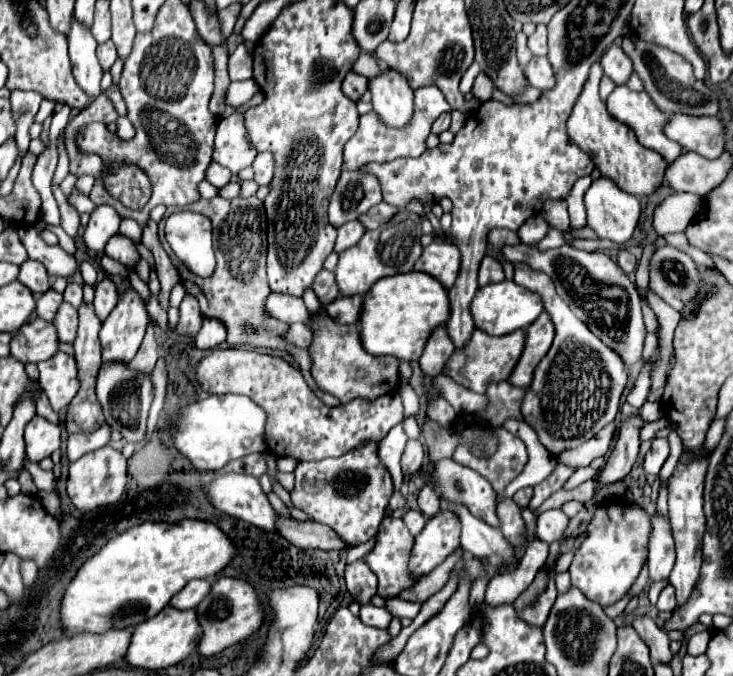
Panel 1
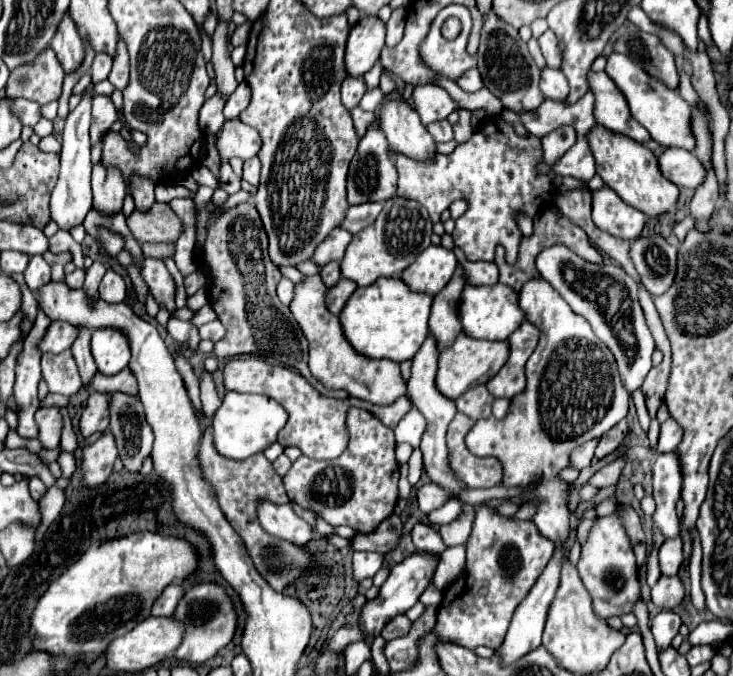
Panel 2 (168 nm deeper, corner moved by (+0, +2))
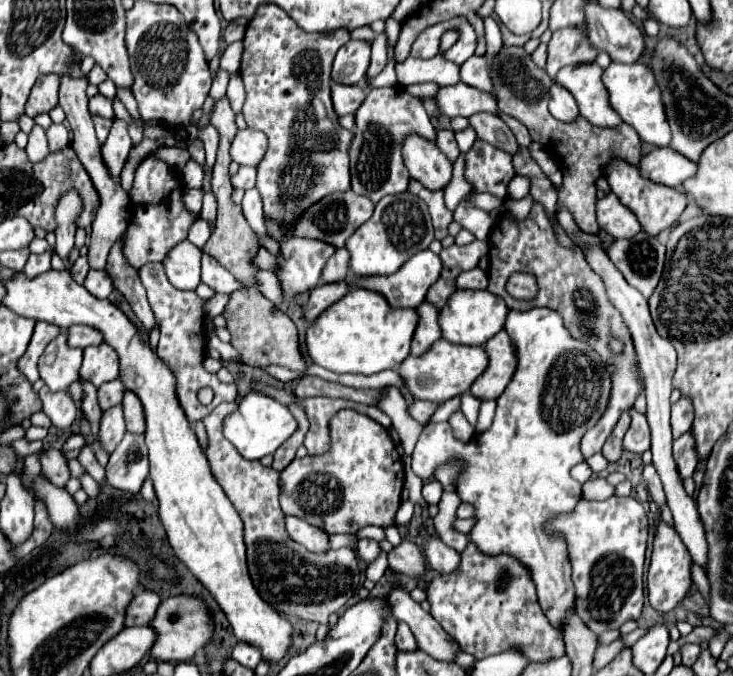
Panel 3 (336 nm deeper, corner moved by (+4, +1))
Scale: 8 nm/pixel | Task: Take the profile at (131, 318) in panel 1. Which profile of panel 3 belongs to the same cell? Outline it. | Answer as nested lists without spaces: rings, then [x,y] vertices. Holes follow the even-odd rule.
[[[107,343],[91,345],[83,349],[81,377],[91,381],[95,387],[101,387],[107,381],[119,377],[119,355]]]

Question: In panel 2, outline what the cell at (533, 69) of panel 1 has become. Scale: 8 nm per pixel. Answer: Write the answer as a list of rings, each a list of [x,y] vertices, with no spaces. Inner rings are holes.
[[[545,68],[541,72],[541,86],[539,88],[545,94],[545,98],[555,100],[555,102],[565,102],[567,94],[569,94],[569,84],[565,80],[565,74],[555,68]]]

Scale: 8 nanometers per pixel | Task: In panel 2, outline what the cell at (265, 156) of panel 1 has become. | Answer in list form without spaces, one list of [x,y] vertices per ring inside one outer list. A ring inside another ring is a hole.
[[[257,156],[247,160],[245,166],[243,166],[243,180],[247,180],[247,182],[257,186],[259,184],[259,170],[261,170],[261,162],[259,162]]]

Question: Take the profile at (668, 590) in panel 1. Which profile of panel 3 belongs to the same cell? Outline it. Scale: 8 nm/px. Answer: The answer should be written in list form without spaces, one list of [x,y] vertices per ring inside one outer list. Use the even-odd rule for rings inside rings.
[[[665,521],[657,523],[657,535],[655,535],[655,543],[653,543],[653,555],[651,555],[651,565],[649,565],[649,573],[647,573],[647,597],[653,609],[665,613],[671,611],[689,591],[691,587],[691,573],[689,573],[689,565],[691,565],[691,555],[687,551],[687,547],[681,543],[681,537],[677,535],[677,531],[673,527],[669,527]]]

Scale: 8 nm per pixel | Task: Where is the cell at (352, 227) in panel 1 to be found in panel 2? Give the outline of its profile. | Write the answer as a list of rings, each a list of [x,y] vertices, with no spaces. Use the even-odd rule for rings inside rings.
[[[343,228],[333,230],[333,234],[329,234],[329,238],[325,238],[325,242],[321,242],[321,246],[317,246],[317,250],[313,252],[313,258],[309,258],[309,260],[313,260],[319,268],[323,268],[327,262],[343,260],[345,248],[351,242],[351,238],[353,236]]]

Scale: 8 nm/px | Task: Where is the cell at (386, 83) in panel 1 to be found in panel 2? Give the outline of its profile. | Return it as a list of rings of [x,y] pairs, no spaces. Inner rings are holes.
[[[385,102],[381,108],[381,128],[395,156],[405,154],[417,162],[429,162],[437,156],[437,142],[409,104]]]

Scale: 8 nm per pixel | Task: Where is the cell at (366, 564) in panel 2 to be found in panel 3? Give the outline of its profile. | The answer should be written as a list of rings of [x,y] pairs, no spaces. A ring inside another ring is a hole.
[[[363,539],[363,541],[359,541],[359,545],[357,545],[357,557],[359,557],[361,561],[365,561],[365,563],[373,563],[373,561],[379,557],[379,553],[381,553],[381,549],[379,549],[377,541]]]

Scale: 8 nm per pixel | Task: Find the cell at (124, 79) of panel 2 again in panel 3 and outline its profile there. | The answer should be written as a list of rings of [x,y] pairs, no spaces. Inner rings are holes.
[[[117,87],[117,99],[127,107],[127,111],[131,113],[131,117],[139,119],[139,115],[137,115],[137,105],[135,105],[135,101],[133,101],[131,91],[127,91],[127,87]]]

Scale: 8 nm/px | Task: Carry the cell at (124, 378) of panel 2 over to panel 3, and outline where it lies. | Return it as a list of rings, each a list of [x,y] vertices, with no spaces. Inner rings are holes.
[[[125,391],[123,395],[123,413],[125,413],[125,423],[127,429],[133,433],[143,433],[145,431],[145,417],[143,417],[143,405],[133,395],[131,391]]]

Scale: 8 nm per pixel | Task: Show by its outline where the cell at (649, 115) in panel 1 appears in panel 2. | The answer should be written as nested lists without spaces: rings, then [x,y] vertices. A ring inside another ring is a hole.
[[[589,72],[589,90],[595,96],[593,116],[597,124],[611,132],[629,136],[635,142],[649,140],[649,132],[629,114],[625,96],[621,94],[621,90],[617,90],[613,80],[605,72]]]

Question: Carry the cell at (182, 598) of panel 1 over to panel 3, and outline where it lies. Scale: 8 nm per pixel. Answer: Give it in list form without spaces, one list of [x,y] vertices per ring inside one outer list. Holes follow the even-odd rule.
[[[139,591],[129,605],[129,615],[127,615],[127,625],[149,625],[161,605],[161,597],[153,591]]]

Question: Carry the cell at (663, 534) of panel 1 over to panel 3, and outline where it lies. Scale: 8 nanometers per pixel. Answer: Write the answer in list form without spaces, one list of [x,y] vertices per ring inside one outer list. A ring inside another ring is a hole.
[[[685,433],[677,441],[673,441],[673,459],[675,459],[675,467],[677,467],[681,481],[689,479],[695,473],[697,453],[693,451],[693,437],[689,433]]]

